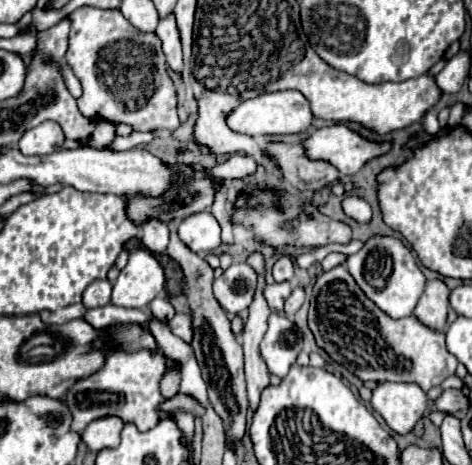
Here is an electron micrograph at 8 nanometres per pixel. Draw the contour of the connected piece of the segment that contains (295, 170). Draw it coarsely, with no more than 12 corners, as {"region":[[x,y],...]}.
{"region":[[271,141],[265,155],[297,189],[317,191],[339,171],[303,143]]}

